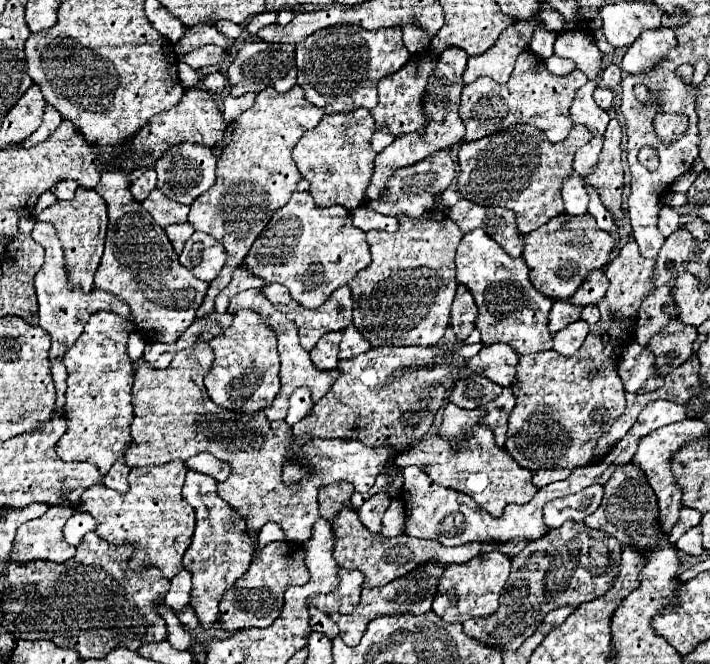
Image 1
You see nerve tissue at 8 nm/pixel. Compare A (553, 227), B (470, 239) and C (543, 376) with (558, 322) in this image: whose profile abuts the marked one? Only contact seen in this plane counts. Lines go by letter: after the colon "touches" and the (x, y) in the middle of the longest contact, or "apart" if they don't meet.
A: touches (561, 300)
B: touches (547, 319)
C: apart

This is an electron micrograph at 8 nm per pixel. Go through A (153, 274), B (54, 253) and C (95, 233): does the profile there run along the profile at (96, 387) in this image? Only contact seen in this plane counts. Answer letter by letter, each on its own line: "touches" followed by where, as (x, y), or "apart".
A: touches (133, 323)
B: touches (86, 323)
C: apart

